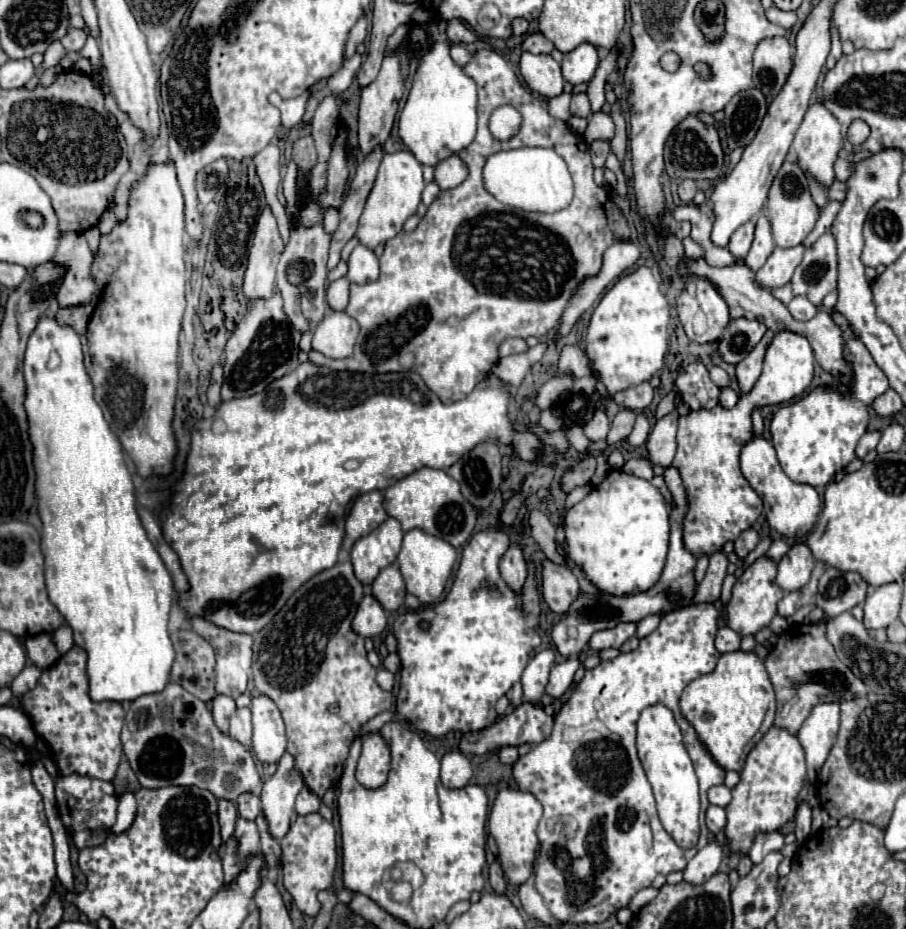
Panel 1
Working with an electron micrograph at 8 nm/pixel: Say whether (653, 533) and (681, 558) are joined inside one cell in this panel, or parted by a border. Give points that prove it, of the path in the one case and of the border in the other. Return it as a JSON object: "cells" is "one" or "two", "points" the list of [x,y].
{"cells":"two","points":[[599,591],[622,597],[647,592],[655,585],[663,572],[670,547],[670,507]]}

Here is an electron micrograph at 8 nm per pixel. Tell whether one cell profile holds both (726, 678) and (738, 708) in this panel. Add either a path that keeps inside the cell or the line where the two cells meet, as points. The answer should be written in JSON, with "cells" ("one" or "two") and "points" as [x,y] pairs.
{"cells":"one","points":[[729,696]]}

